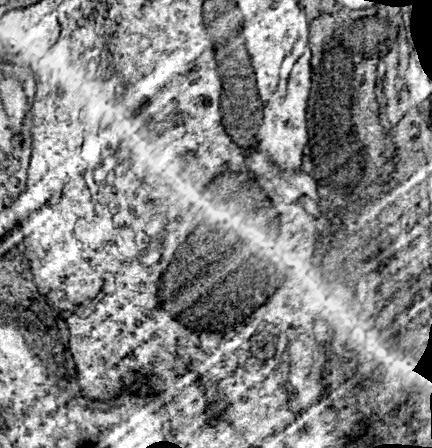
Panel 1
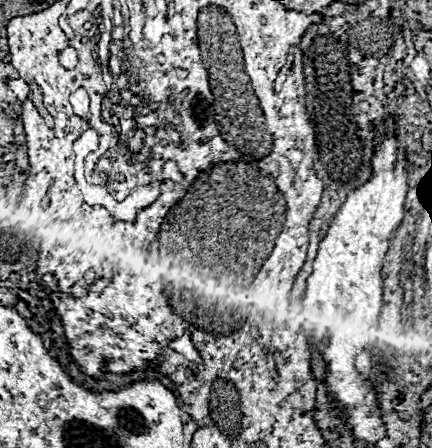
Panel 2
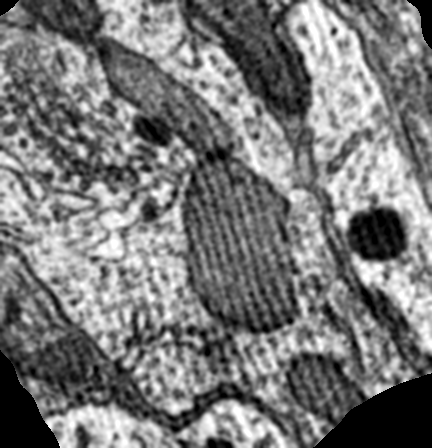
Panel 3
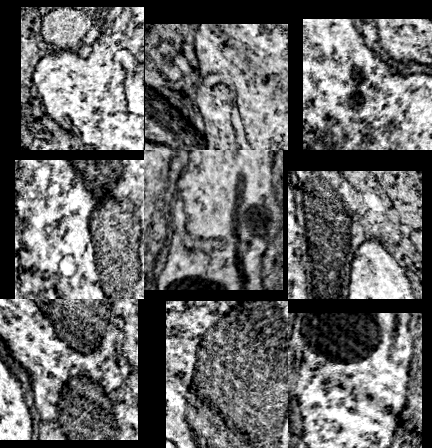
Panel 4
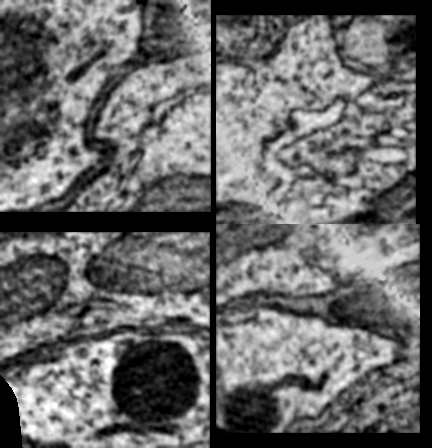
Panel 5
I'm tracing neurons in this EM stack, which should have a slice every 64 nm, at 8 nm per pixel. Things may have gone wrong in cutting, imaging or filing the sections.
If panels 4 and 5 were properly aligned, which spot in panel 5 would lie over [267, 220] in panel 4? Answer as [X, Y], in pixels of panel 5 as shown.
[252, 419]

